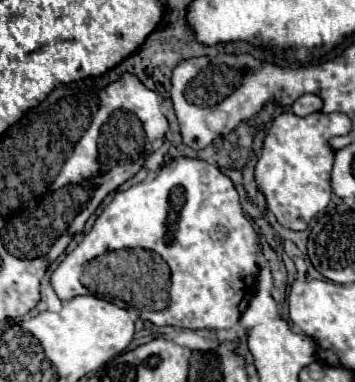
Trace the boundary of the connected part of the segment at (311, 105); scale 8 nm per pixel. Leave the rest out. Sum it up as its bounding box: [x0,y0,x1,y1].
[292,94,324,116]

